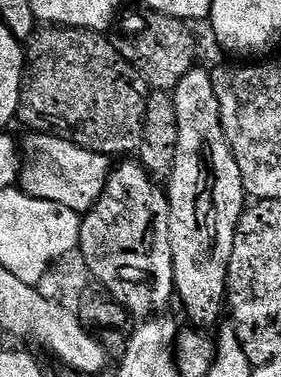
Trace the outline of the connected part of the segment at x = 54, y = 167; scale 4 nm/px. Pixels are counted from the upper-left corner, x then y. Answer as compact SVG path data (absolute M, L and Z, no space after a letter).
M29 132L27 136L28 138L22 141L22 164L18 178L20 192L30 195L34 199L46 199L50 203L70 207L70 211L81 215L89 213L98 203L98 199L106 187L108 174L114 168L113 162L108 162L111 160L105 154L83 149L74 144L73 141L67 141L61 137L52 137L48 133Z

